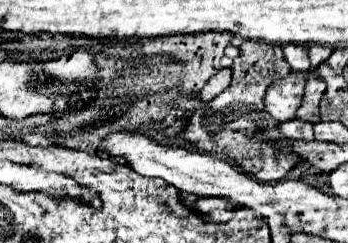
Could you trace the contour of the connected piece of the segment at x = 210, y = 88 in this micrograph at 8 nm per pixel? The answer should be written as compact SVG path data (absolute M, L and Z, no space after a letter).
M220 69L220 71L218 71L214 77L210 77L210 81L204 85L204 89L200 91L200 97L202 97L204 101L214 99L218 93L222 93L222 91L230 85L230 81L232 81L230 69Z

